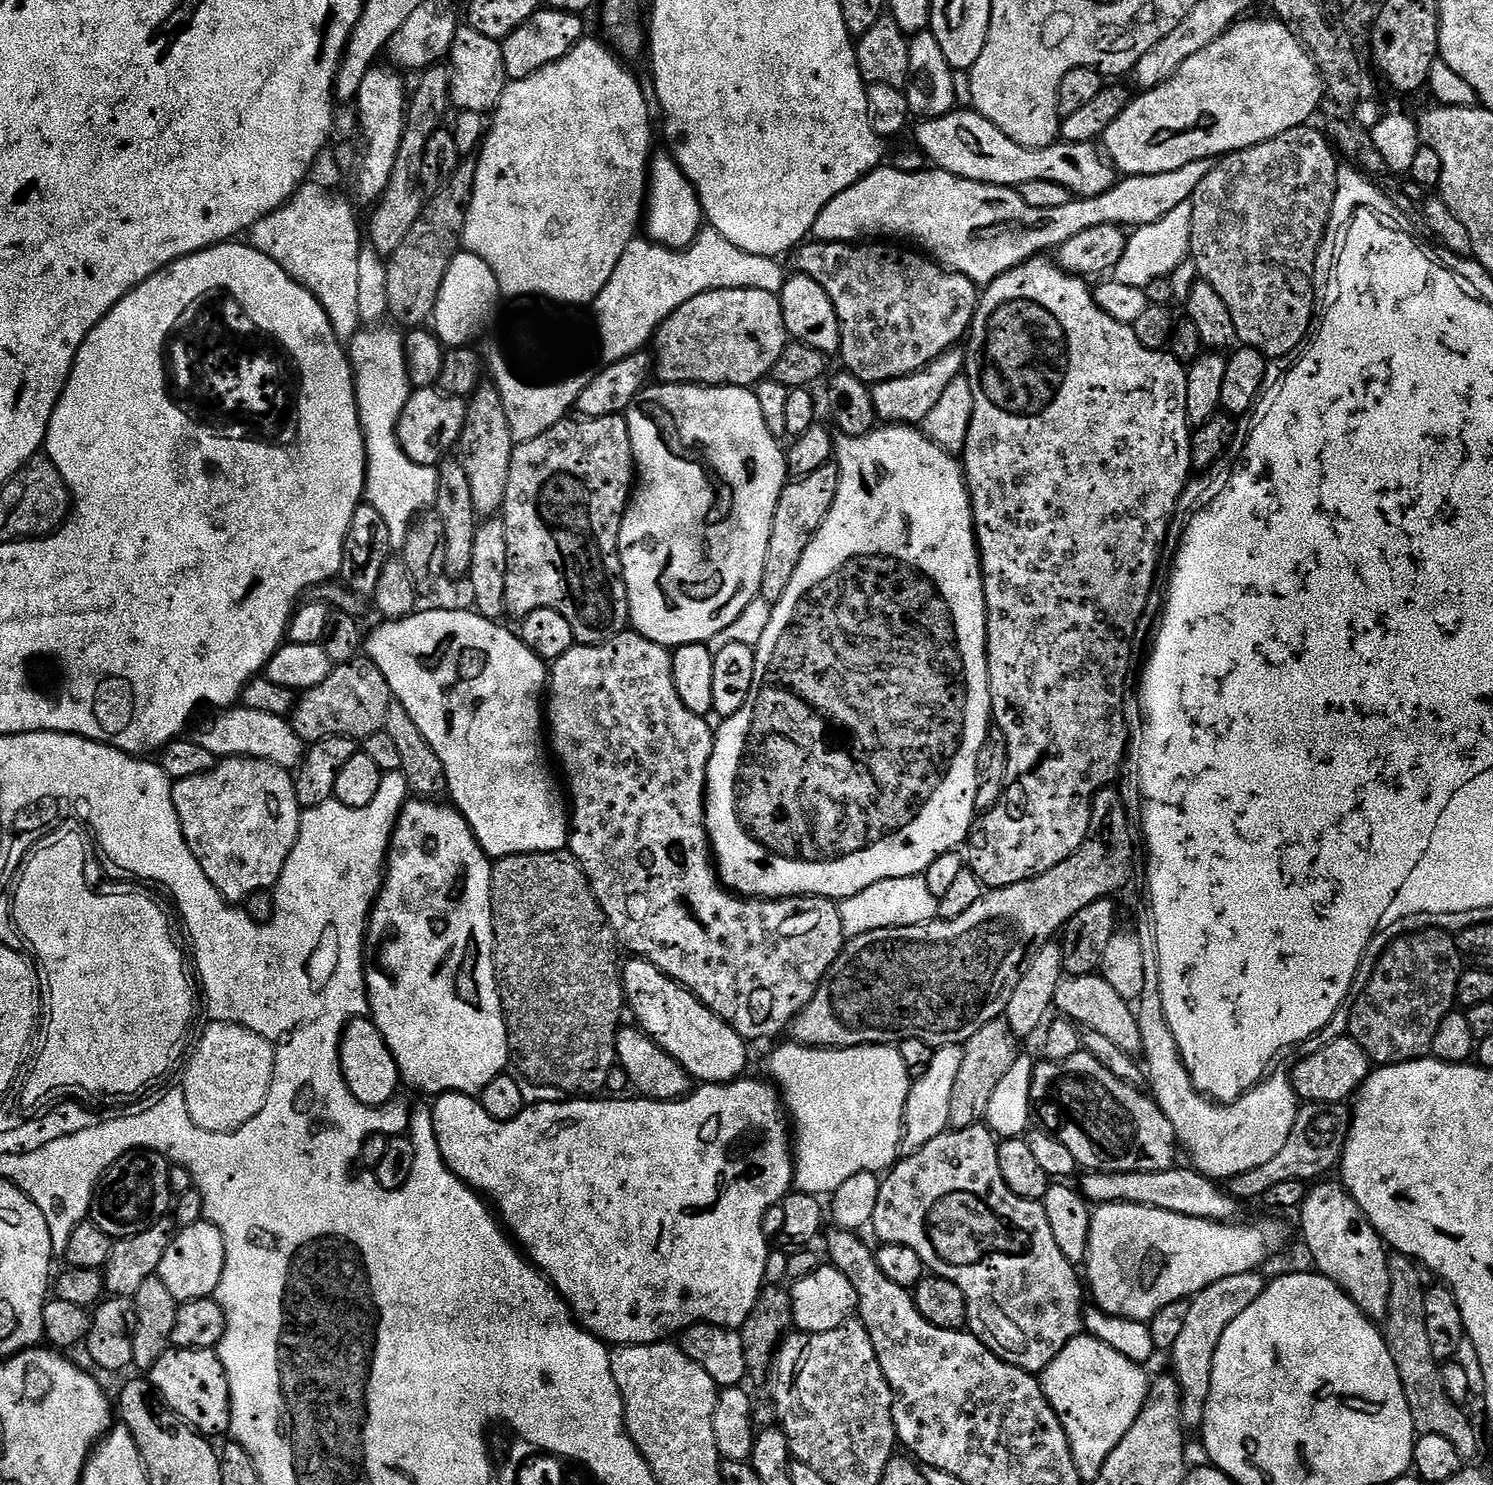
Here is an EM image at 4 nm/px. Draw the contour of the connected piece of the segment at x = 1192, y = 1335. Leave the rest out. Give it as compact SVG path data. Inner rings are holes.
M1259 1271L1246 1274L1233 1274L1230 1278L1222 1278L1222 1282L1214 1282L1214 1286L1206 1286L1199 1294L1188 1301L1186 1322L1178 1334L1178 1342L1174 1342L1170 1359L1176 1369L1174 1375L1180 1384L1182 1394L1182 1418L1185 1429L1199 1429L1206 1414L1206 1398L1210 1398L1210 1374L1214 1370L1214 1354L1218 1350L1218 1342L1222 1342L1222 1334L1246 1306L1254 1306L1254 1302L1264 1293L1266 1280L1260 1277Z

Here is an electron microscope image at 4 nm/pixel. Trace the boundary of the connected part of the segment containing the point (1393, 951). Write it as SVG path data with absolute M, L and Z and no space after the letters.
M1428 927L1423 931L1400 935L1381 954L1368 985L1353 1002L1347 1035L1351 1036L1354 1042L1358 1042L1358 1046L1362 1046L1369 1061L1376 1066L1405 1064L1411 1060L1425 1059L1432 1051L1434 1034L1438 1034L1442 1018L1446 1018L1446 1014L1450 1014L1457 1007L1456 995L1461 971L1460 947L1456 945L1456 936L1453 933Z

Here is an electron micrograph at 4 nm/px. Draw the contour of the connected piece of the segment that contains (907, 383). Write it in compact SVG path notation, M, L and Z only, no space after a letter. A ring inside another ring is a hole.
M963 347L949 348L934 362L927 364L909 376L890 378L886 382L871 385L873 408L877 417L888 426L920 426L942 399L943 392L950 387L950 382L958 378L966 368L966 352Z

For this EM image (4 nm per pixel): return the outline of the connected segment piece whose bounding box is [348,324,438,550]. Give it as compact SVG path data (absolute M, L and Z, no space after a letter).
M386 325L357 332L348 345L348 353L355 378L359 422L364 431L368 455L364 495L367 503L382 514L386 526L390 526L393 549L400 550L404 547L413 520L436 503L438 471L436 468L418 466L418 462L410 462L410 458L406 458L406 450L402 450L398 442L398 426L412 387L405 360L405 335L397 327Z

